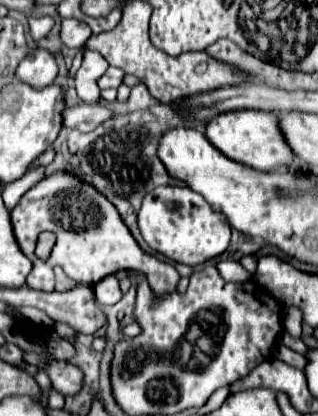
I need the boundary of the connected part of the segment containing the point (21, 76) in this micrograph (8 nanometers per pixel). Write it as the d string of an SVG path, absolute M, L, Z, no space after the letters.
M34 48L16 68L16 80L32 86L32 88L46 88L58 76L58 66L52 54L44 48Z

